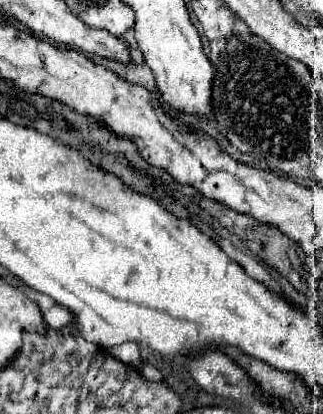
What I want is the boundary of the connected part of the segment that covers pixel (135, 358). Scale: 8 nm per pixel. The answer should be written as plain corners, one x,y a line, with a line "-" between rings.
123,343
123,345
117,345
117,347
109,349
109,353
113,353
113,357
117,357
119,361
123,361
125,365
131,365
131,367
141,367
141,363
143,363
137,343

